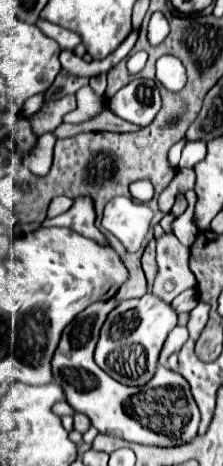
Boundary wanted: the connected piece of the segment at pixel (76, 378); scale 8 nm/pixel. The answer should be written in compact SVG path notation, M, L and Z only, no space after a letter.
M116 297L96 301L82 313L78 313L76 319L64 329L60 345L56 349L56 357L52 359L54 381L64 389L74 411L88 415L92 425L100 433L154 447L178 447L190 443L198 433L200 411L192 397L188 381L180 377L180 373L168 369L166 365L160 365L148 385L126 387L114 381L94 363L92 355L98 343L100 327L118 303L120 301Z

